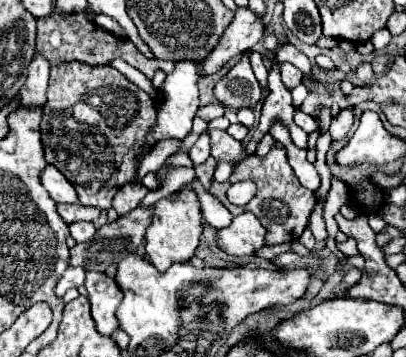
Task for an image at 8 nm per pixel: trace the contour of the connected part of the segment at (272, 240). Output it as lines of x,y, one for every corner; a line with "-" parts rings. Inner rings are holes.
276,142
272,146
272,150
268,152
268,156
264,160
260,160
256,154
248,156
246,160
242,160
240,166
236,166
232,170
230,180
222,182
222,184
220,182
212,182
210,192
230,210
230,214
252,212
260,220
260,224
266,228
266,242
264,242
264,246
276,246
276,244
298,240
300,234
304,232
304,228
308,226
310,212
312,212
312,208
316,204
314,192
306,190
298,182
298,178
294,176
292,168
288,164
288,158
286,158
286,148
280,142
-
238,180
252,180
258,186
258,194
246,206
234,206
226,198
226,190
230,188
232,182
238,182

